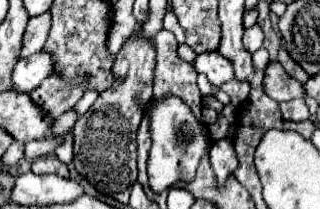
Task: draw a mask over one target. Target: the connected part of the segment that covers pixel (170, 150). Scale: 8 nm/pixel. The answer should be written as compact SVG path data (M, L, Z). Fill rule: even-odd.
M168 94L160 100L150 98L144 104L144 116L148 116L148 126L150 126L150 158L148 158L148 178L150 186L154 192L162 192L166 188L176 186L178 182L188 182L196 176L196 168L206 156L212 140L206 134L206 128L202 122L194 116L192 108L174 94Z

